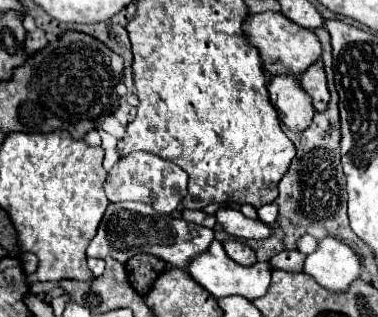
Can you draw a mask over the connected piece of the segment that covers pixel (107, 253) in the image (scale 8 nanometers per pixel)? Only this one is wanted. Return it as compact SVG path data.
M136 201L110 203L98 225L98 233L90 241L86 253L88 253L88 257L96 257L96 259L112 257L120 263L126 263L128 259L132 259L138 253L148 253L148 255L154 255L154 257L166 261L172 267L184 269L186 259L192 259L194 255L206 251L206 247L212 243L212 239L214 239L212 229L188 223L184 219L174 219L172 215L156 213L150 205L136 203Z

